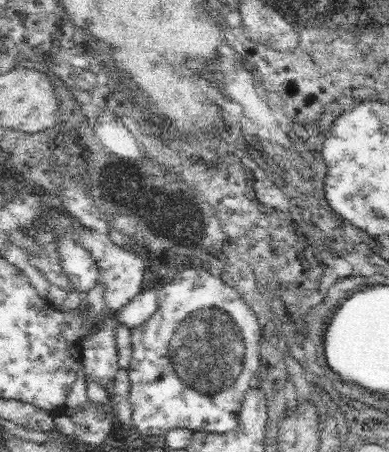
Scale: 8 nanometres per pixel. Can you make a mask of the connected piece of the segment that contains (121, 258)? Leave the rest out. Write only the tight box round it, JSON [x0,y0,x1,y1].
[75,223,144,312]

